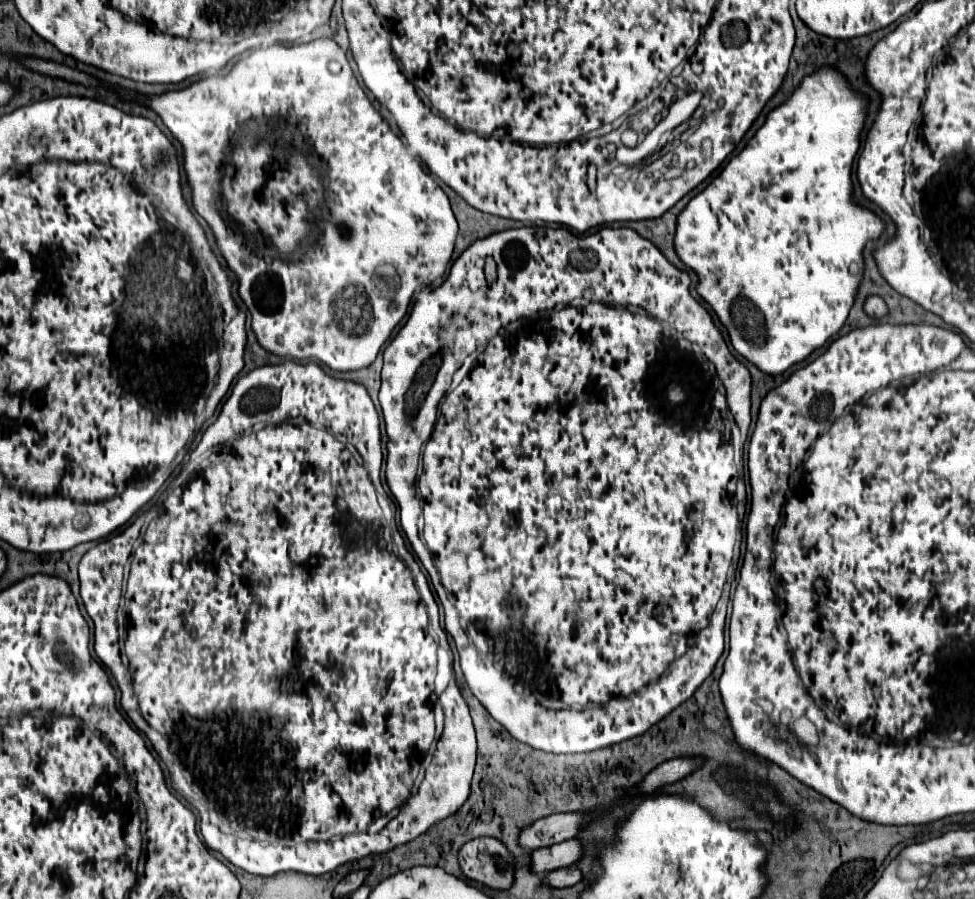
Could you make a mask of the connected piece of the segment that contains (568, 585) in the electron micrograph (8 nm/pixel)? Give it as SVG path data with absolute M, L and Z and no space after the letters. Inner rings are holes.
M539 228L495 232L487 238L475 240L453 262L451 274L441 286L419 292L409 320L383 354L385 362L381 370L378 398L387 430L387 484L399 506L401 528L409 538L414 554L429 572L429 578L443 604L445 630L457 646L461 670L469 690L515 740L543 752L593 752L645 734L653 724L663 720L695 694L701 682L713 672L724 651L724 628L732 580L728 579L725 584L725 578L731 560L737 564L740 557L735 555L733 559L733 548L739 528L739 514L745 514L729 512L729 508L737 508L739 504L735 496L739 472L733 460L727 408L737 422L742 440L746 441L751 422L751 374L729 352L723 334L713 324L711 314L699 300L691 296L689 286L689 274L673 266L653 242L639 236L631 228L607 228L587 236L573 234L567 228L547 228L547 232ZM487 256L493 256L497 264L497 278L493 282L489 282L483 272ZM625 306L639 306L645 312L627 312ZM655 318L669 320L679 334L683 334L689 342L699 344L701 352L715 366L695 346L687 346L675 338ZM509 322L519 322L519 328L523 330L507 330ZM467 360L471 360L467 376L455 390L447 392L453 374ZM443 396L443 410L437 418L437 404ZM421 450L423 472L417 476ZM479 504L485 504L485 512L479 512ZM673 662L675 676L667 676Z

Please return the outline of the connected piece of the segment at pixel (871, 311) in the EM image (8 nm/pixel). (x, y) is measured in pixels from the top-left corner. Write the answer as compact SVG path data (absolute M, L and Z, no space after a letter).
M867 296L863 308L873 318L883 318L887 314L887 306L885 306L885 302L879 296Z

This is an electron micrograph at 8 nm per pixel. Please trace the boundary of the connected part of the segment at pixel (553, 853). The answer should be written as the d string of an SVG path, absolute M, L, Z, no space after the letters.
M575 838L555 844L555 846L537 848L531 854L531 872L545 874L551 870L559 870L563 866L571 866L579 856L581 856L581 846Z

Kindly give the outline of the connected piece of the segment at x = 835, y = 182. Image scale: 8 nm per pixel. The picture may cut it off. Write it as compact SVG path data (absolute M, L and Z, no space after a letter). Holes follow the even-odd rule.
M821 68L815 74L807 76L799 88L789 96L789 100L781 106L777 106L765 120L765 124L757 130L757 134L749 140L749 144L729 160L729 164L721 170L721 174L703 190L699 192L679 214L677 220L677 234L675 234L675 250L677 256L697 272L699 276L699 286L697 294L711 304L715 314L719 316L721 324L729 330L731 344L733 348L745 356L749 362L753 362L761 372L767 374L781 374L789 366L805 360L813 350L821 348L833 334L841 330L841 326L847 320L849 308L853 306L857 286L863 276L863 260L861 252L863 246L869 240L879 238L883 232L883 222L877 218L871 210L855 206L851 200L851 164L853 158L859 150L859 132L865 122L865 110L867 110L867 100L863 96L857 96L845 78L829 68ZM757 312L763 316L763 328L757 330Z

